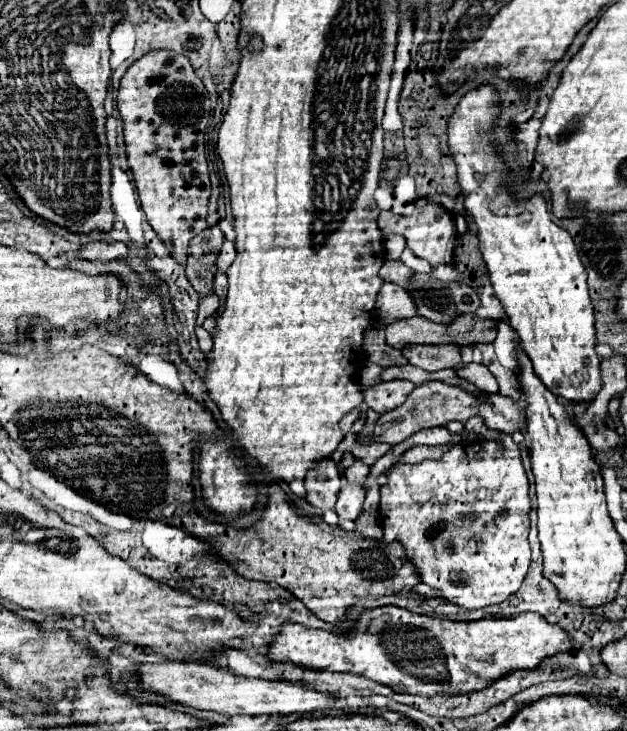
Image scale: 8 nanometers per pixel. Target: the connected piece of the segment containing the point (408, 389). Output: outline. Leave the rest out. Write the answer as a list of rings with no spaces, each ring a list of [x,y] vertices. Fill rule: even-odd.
[[[382,381],[380,385],[374,385],[370,389],[364,389],[364,397],[366,397],[366,403],[372,411],[376,411],[378,415],[382,413],[388,413],[396,407],[400,407],[408,393],[412,393],[416,385],[410,383],[410,381]]]

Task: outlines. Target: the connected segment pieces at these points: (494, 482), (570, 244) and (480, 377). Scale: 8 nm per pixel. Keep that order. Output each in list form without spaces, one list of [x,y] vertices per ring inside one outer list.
[[[502,433],[502,445],[494,443],[494,441],[480,441],[480,443],[458,443],[454,445],[448,453],[444,453],[444,457],[440,461],[432,461],[426,459],[422,463],[396,463],[394,467],[390,467],[386,471],[388,475],[388,483],[380,489],[380,519],[384,523],[384,541],[400,541],[402,547],[406,549],[408,559],[414,563],[414,567],[420,571],[422,583],[442,591],[442,599],[466,607],[466,609],[480,609],[480,607],[488,607],[494,603],[502,603],[506,601],[510,595],[514,595],[522,581],[524,575],[530,567],[530,545],[528,545],[528,531],[530,531],[530,497],[528,497],[528,477],[520,459],[520,449],[514,445],[510,435]]]
[[[484,85],[480,89],[474,89],[462,97],[448,123],[448,145],[458,167],[460,187],[464,189],[464,205],[466,211],[474,217],[474,223],[478,225],[480,251],[488,265],[490,281],[496,291],[496,297],[500,299],[508,315],[510,327],[516,331],[520,339],[522,351],[530,357],[534,373],[556,397],[590,405],[590,401],[594,401],[594,397],[602,387],[602,377],[600,377],[600,361],[594,351],[596,329],[594,329],[592,301],[588,295],[586,269],[576,253],[576,245],[568,235],[568,231],[564,231],[552,221],[552,213],[544,197],[534,195],[530,201],[516,201],[504,187],[504,179],[508,179],[508,171],[504,169],[500,155],[490,143],[494,121],[500,113],[496,101],[498,101],[498,93],[494,87]]]
[[[468,363],[466,367],[456,371],[460,377],[468,379],[470,383],[474,383],[476,387],[480,387],[486,393],[498,393],[498,383],[494,379],[494,375],[484,367],[484,365],[476,365],[476,363]]]

